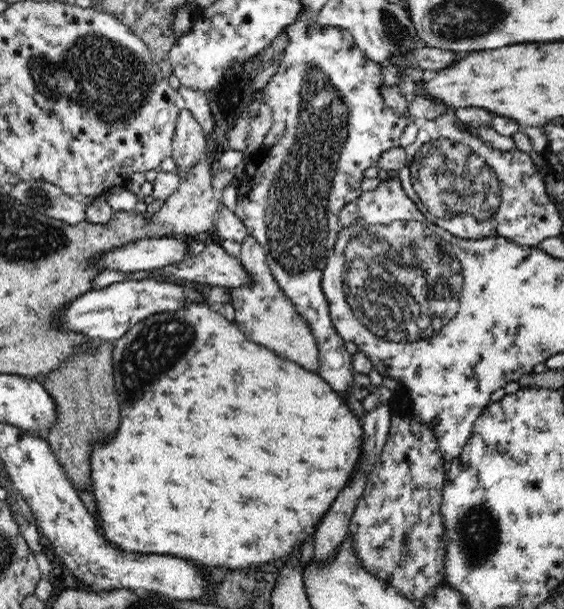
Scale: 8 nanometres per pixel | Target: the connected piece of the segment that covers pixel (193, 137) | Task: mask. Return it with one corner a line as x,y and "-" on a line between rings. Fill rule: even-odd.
181,109
172,139
171,156
175,159
180,180
185,181
186,174
205,155
206,134
193,118
189,109

